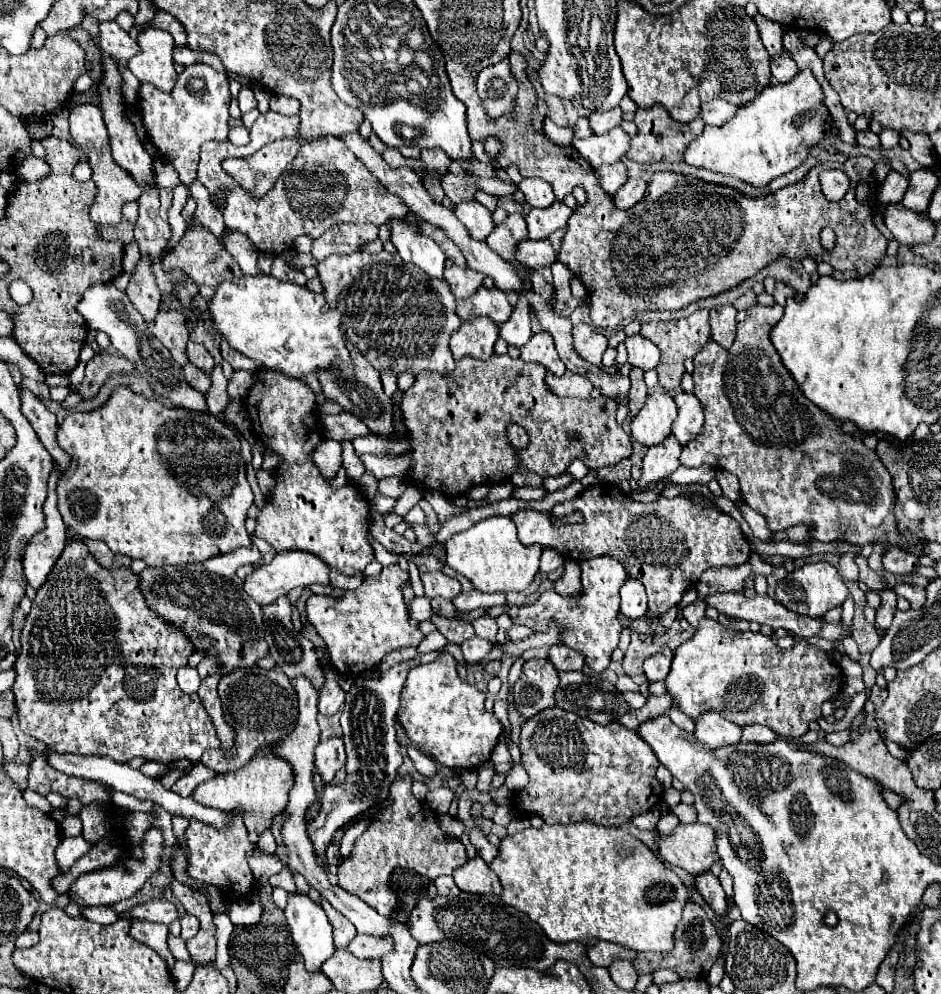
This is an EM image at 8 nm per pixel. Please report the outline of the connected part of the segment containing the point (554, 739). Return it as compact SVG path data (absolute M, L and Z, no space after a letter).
M550 707L524 723L520 751L530 783L518 793L516 803L520 811L538 813L544 823L596 821L598 825L618 827L656 803L650 797L660 763L648 743L618 721L600 725L572 711Z

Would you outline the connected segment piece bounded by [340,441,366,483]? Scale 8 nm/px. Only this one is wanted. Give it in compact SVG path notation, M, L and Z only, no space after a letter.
M340 441L340 445L342 445L342 466L347 471L348 480L358 483L366 469L359 457L354 453L354 447L352 447L350 441Z

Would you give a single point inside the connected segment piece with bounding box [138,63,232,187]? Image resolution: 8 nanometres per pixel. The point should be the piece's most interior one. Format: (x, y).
(196, 111)

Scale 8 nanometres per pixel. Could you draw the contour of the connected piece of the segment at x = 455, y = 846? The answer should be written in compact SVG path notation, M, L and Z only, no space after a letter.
M396 777L392 783L392 805L380 813L380 819L368 827L368 831L356 841L350 857L338 867L338 885L348 893L358 895L384 917L390 917L398 905L397 895L390 887L390 877L396 867L414 869L435 880L442 875L452 875L456 867L466 861L464 845L438 827L434 811L426 801L418 801L410 787L410 777Z

